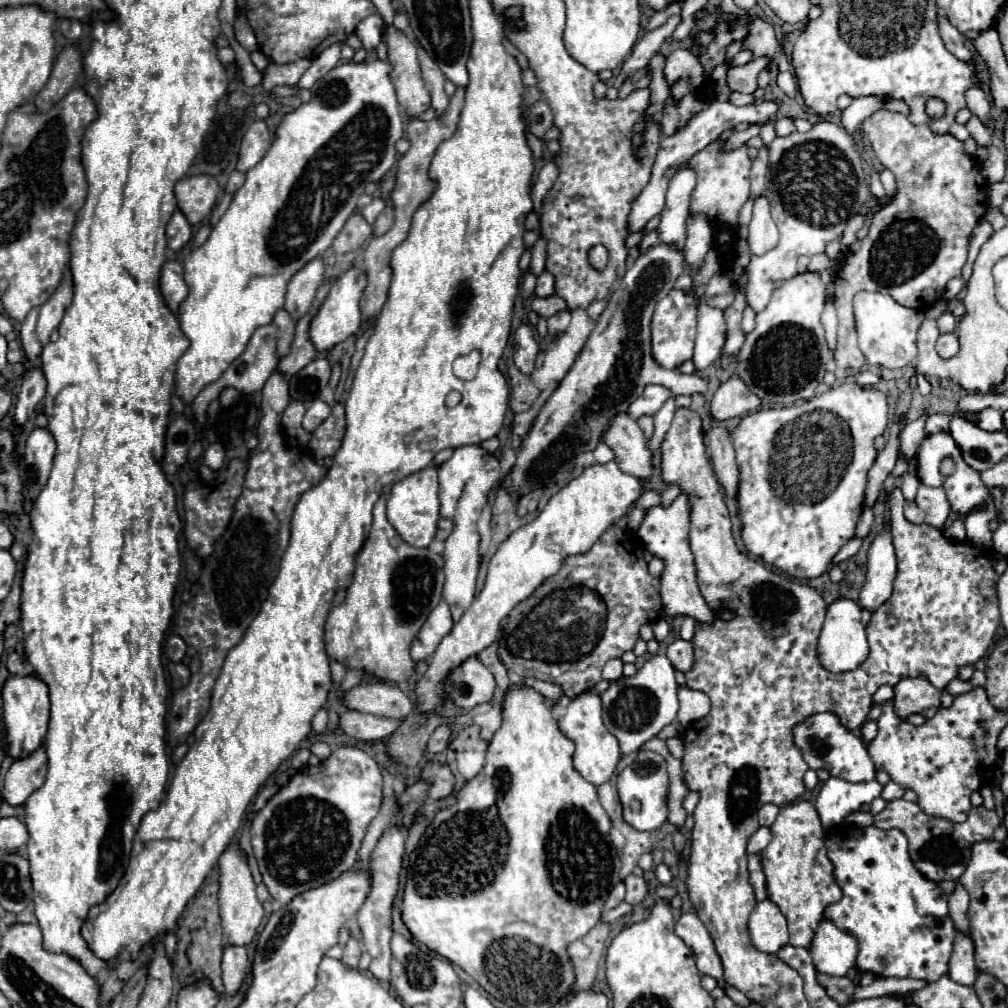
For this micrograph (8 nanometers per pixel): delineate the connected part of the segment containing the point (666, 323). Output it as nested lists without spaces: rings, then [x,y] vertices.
[[[672,289],[664,299],[658,301],[652,317],[652,355],[658,365],[664,369],[676,369],[684,361],[690,361],[694,355],[694,337],[696,337],[696,299],[690,291]]]

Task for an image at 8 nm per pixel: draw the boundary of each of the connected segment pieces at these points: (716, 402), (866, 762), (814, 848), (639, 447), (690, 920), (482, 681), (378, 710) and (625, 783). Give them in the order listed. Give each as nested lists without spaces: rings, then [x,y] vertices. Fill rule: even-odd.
[[[730,377],[724,385],[720,385],[710,403],[710,411],[716,421],[742,417],[758,407],[760,399],[744,385],[744,381],[740,381],[740,377]]]
[[[832,711],[824,713],[814,713],[806,717],[804,721],[796,723],[792,729],[794,743],[802,751],[804,761],[808,763],[810,769],[826,769],[830,775],[846,779],[846,781],[872,781],[876,775],[874,763],[866,751],[866,745],[858,735],[854,735],[850,729],[846,729],[840,723],[840,717]]]
[[[796,801],[780,807],[780,813],[770,831],[770,845],[758,853],[766,875],[768,899],[776,903],[782,915],[788,919],[790,945],[810,947],[816,925],[824,919],[824,909],[842,897],[842,889],[836,885],[834,865],[828,859],[824,831],[814,803]]]
[[[616,413],[602,441],[614,451],[622,471],[652,471],[652,453],[642,429],[626,413]]]
[[[696,911],[684,913],[680,917],[680,921],[676,923],[676,935],[692,949],[694,959],[696,959],[696,967],[702,975],[710,975],[718,981],[718,987],[726,987],[724,981],[724,969],[722,969],[722,961],[714,949],[712,937],[706,931],[704,923],[698,919]]]
[[[476,657],[464,661],[464,665],[456,667],[446,679],[446,693],[462,709],[472,709],[490,701],[494,687],[494,675]]]
[[[382,681],[364,683],[344,693],[344,705],[348,709],[386,719],[406,719],[414,709],[408,695],[404,695],[398,687]]]
[[[640,751],[640,757],[618,773],[618,797],[622,815],[638,831],[658,831],[668,819],[668,771],[666,761],[654,751]]]

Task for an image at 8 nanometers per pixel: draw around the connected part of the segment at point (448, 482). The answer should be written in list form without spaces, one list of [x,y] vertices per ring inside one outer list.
[[[464,445],[454,449],[454,455],[438,467],[440,479],[440,517],[454,521],[454,531],[444,543],[444,601],[452,611],[452,619],[458,621],[476,595],[476,577],[480,567],[480,535],[476,523],[480,519],[482,509],[488,503],[488,495],[494,487],[498,487],[502,479],[502,471],[498,459],[480,445]]]

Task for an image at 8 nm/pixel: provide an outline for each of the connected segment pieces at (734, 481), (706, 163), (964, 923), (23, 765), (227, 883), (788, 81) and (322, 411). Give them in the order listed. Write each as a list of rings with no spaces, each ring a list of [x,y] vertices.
[[[714,427],[708,433],[708,449],[710,449],[710,459],[716,471],[716,477],[726,493],[726,497],[734,499],[738,493],[738,481],[740,481],[740,471],[734,459],[734,449],[730,441],[730,431],[724,427]]]
[[[718,139],[718,141],[712,141],[706,149],[698,151],[698,153],[692,155],[690,161],[688,161],[688,165],[690,165],[690,167],[696,171],[696,175],[698,175],[698,183],[696,183],[694,191],[692,191],[690,211],[692,211],[692,213],[704,213],[712,223],[716,223],[716,225],[714,225],[714,235],[716,235],[716,237],[734,237],[732,233],[726,231],[726,227],[738,223],[738,211],[740,211],[740,207],[744,205],[744,201],[750,197],[750,179],[748,179],[748,175],[750,175],[750,165],[752,165],[752,161],[750,161],[750,157],[748,157],[748,147],[746,147],[746,145],[742,145],[742,147],[734,149],[734,151],[722,153],[722,151],[720,151],[722,143],[724,143],[724,141],[720,141],[720,139]]]
[[[956,881],[956,889],[954,893],[948,897],[948,907],[950,907],[950,917],[956,925],[956,929],[964,935],[970,935],[970,925],[968,925],[968,919],[966,919],[966,909],[968,909],[968,893],[966,889],[962,887],[960,881]]]
[[[38,747],[26,757],[12,761],[6,777],[4,777],[4,791],[2,797],[10,805],[22,805],[28,795],[38,789],[46,779],[46,749]]]
[[[230,845],[220,857],[220,893],[218,893],[220,917],[222,917],[224,937],[226,937],[228,945],[238,945],[238,947],[250,945],[256,931],[258,931],[258,925],[262,923],[264,909],[262,909],[262,903],[256,897],[254,887],[256,887],[256,883],[252,879],[248,863],[240,857],[238,847]]]
[[[786,71],[786,73],[780,73],[778,75],[778,87],[788,95],[788,97],[796,97],[796,93],[798,93],[798,87],[796,87],[796,79],[794,79],[794,75],[790,73],[790,71]]]
[[[316,399],[316,401],[312,401],[312,405],[306,411],[304,421],[302,421],[302,427],[306,431],[314,431],[328,415],[330,415],[330,407],[322,399]]]

